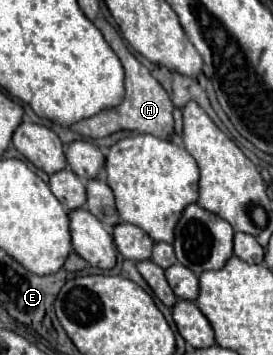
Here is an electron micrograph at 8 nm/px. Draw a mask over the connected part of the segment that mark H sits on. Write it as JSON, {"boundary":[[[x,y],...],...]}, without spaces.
{"boundary":[[[97,17],[95,21],[95,27],[103,33],[105,41],[109,43],[109,47],[117,53],[117,57],[121,59],[123,63],[123,69],[125,69],[125,101],[119,105],[119,107],[113,107],[113,109],[105,109],[101,111],[99,115],[93,115],[89,119],[83,119],[79,123],[75,123],[71,129],[75,133],[79,133],[81,137],[85,139],[99,139],[99,137],[107,137],[111,133],[117,133],[117,131],[135,131],[135,133],[151,133],[159,139],[171,139],[175,129],[173,129],[173,103],[171,103],[171,97],[169,93],[153,79],[153,75],[149,73],[147,67],[143,67],[133,53],[129,53],[125,41],[121,39],[121,35],[101,17]]]}

